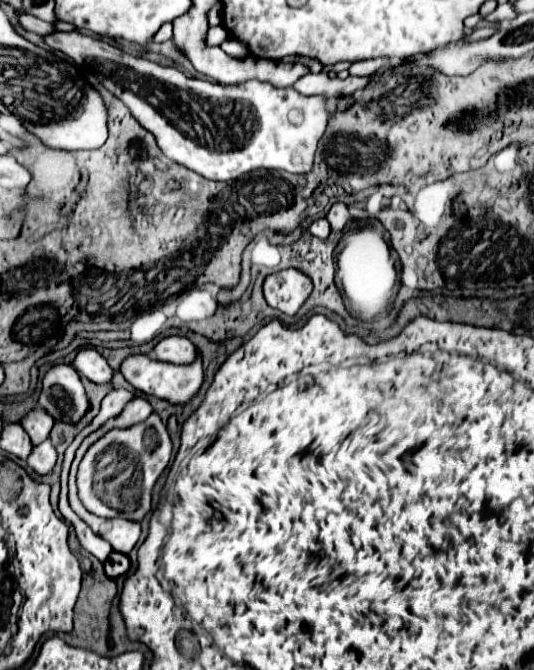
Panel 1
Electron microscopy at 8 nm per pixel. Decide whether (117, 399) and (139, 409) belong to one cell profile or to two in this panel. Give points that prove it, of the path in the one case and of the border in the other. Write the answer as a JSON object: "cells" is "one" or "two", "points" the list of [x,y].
{"cells":"two","points":[[92,434],[102,428],[106,422],[120,416],[126,409],[126,406],[134,401],[136,394]]}

